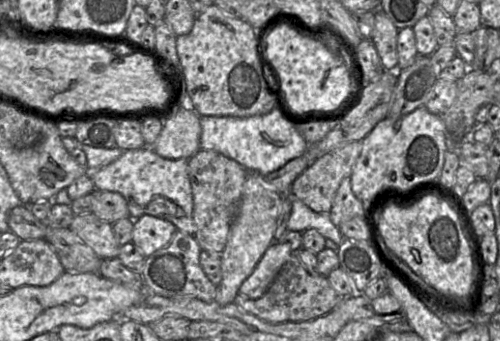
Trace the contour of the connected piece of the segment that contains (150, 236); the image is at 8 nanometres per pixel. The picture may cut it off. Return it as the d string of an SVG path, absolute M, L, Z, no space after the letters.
M143 215L133 222L132 243L147 257L165 247L177 230L169 221Z

